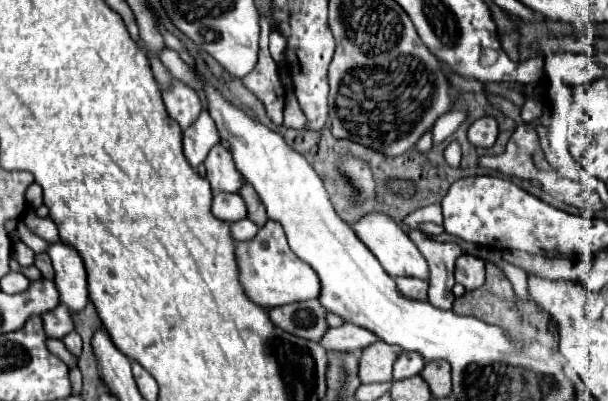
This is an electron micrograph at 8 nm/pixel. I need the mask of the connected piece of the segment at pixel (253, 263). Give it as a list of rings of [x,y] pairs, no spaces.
[[[272,219],[258,231],[254,239],[236,243],[236,261],[240,265],[240,285],[246,297],[264,309],[318,297],[318,275],[308,263],[300,261],[290,251],[282,225]]]

